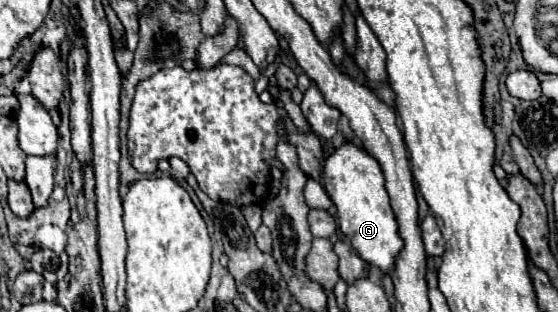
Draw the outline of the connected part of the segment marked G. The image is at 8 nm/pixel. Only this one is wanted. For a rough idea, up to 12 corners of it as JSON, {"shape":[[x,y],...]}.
{"shape":[[353,141],[321,177],[339,229],[389,273],[403,247],[379,161]]}

